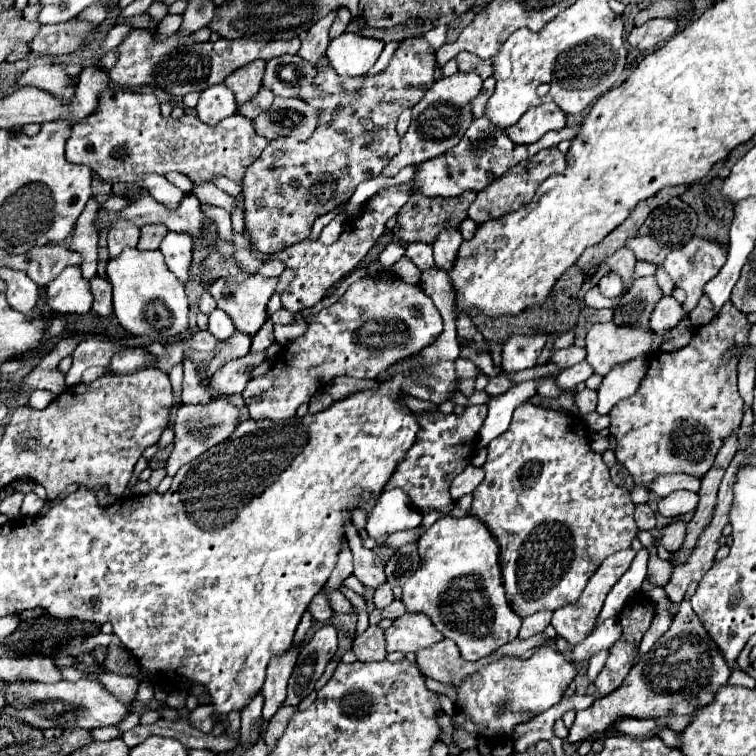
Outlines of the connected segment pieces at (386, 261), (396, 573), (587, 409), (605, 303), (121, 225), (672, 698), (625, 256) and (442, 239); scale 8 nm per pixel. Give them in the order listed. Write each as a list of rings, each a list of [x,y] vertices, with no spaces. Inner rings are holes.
[[[390,242],[384,250],[382,250],[382,254],[380,254],[380,264],[384,266],[384,268],[390,268],[390,266],[394,266],[400,258],[404,256],[404,246],[402,244],[396,244],[396,242]]]
[[[416,542],[398,548],[398,552],[386,564],[386,576],[390,580],[388,584],[392,584],[392,590],[394,590],[394,598],[396,600],[402,598],[402,586],[404,586],[404,582],[410,578],[410,574],[418,566],[420,566],[420,556],[418,556]]]
[[[584,388],[580,392],[574,392],[574,404],[576,404],[576,408],[578,408],[578,412],[582,416],[594,412],[596,410],[596,402],[598,402],[598,396],[590,388]]]
[[[596,286],[590,288],[590,290],[586,292],[586,296],[584,296],[584,304],[590,306],[590,308],[612,308],[612,306],[614,306],[614,302],[612,302],[610,298],[602,296],[600,290],[598,290]]]
[[[116,220],[108,230],[108,252],[110,256],[118,256],[126,246],[136,246],[140,238],[140,228],[130,220]]]
[[[684,600],[670,630],[632,666],[626,680],[610,696],[598,698],[590,708],[576,712],[566,742],[580,744],[594,734],[614,728],[620,718],[662,718],[668,714],[690,714],[710,704],[718,688],[728,684],[732,670],[726,666],[716,642],[694,614],[690,600]]]
[[[620,248],[612,256],[608,256],[608,260],[604,260],[604,264],[624,280],[624,286],[628,290],[628,284],[632,282],[632,274],[634,274],[634,266],[636,266],[634,252],[630,248]]]
[[[456,228],[442,230],[436,238],[436,242],[432,244],[436,266],[444,268],[444,272],[448,272],[454,264],[454,258],[456,258],[456,252],[458,252],[460,244],[462,244],[462,234]]]

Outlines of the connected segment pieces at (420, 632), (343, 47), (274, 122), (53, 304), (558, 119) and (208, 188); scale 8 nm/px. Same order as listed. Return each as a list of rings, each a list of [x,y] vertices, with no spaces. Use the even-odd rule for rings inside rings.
[[[404,612],[386,630],[386,650],[388,652],[416,652],[420,648],[430,648],[432,644],[444,640],[442,632],[436,630],[432,620],[420,612]]]
[[[344,32],[330,42],[326,56],[340,76],[362,76],[376,64],[382,48],[380,40]]]
[[[276,96],[270,110],[262,112],[252,120],[254,130],[266,140],[278,136],[294,136],[306,140],[318,124],[318,114],[310,104],[300,98],[280,98]]]
[[[68,266],[48,284],[48,306],[60,314],[86,314],[92,308],[88,280],[82,278],[80,266]]]
[[[540,104],[530,108],[516,124],[506,128],[506,134],[516,144],[532,144],[550,130],[562,130],[566,126],[566,114],[556,104]]]
[[[194,184],[194,192],[196,192],[196,196],[198,196],[200,202],[208,202],[208,204],[220,206],[220,208],[228,210],[230,214],[232,214],[238,206],[242,206],[236,198],[228,196],[224,190],[220,190],[220,188],[214,186],[214,184],[202,184],[202,186],[196,186],[196,184]]]

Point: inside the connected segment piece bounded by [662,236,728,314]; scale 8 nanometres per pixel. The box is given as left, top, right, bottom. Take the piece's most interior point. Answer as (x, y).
(692, 266)

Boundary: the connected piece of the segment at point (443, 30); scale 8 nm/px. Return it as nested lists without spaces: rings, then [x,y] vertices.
[[[437,25],[426,34],[424,34],[424,38],[430,42],[430,46],[432,48],[440,48],[440,46],[446,43],[448,26],[446,25]]]

